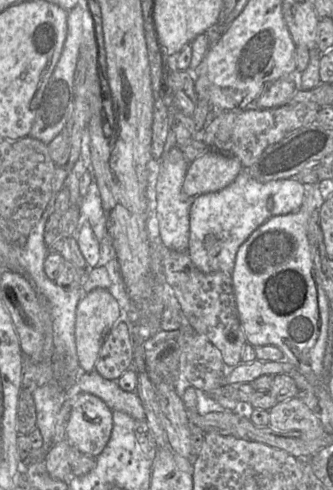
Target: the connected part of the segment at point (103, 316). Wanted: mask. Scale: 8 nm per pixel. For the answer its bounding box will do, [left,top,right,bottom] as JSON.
[75,289,121,372]

